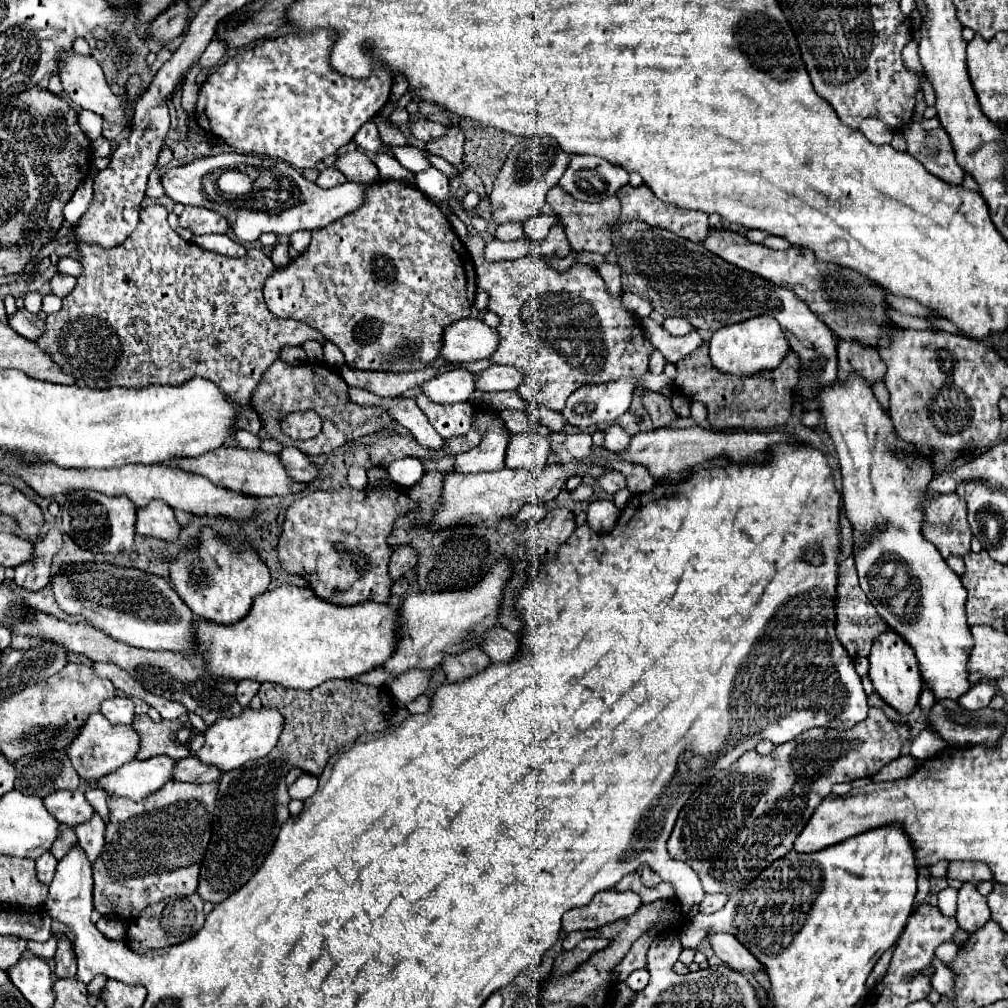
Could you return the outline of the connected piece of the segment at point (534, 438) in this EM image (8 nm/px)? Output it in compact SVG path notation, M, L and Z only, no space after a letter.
M534 431L518 433L510 437L506 451L506 467L510 469L530 469L538 473L544 469L546 459L550 455L550 441Z

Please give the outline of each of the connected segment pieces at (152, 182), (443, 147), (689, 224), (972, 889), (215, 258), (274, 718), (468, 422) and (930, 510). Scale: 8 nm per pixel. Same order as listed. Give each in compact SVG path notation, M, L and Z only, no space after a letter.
M155 168L150 174L145 191L146 196L159 198L165 194L163 187L161 186L159 181L160 173L160 170L158 168Z
M450 125L450 133L446 137L442 137L442 141L430 141L430 145L426 145L426 151L430 155L438 155L444 161L448 161L454 167L460 167L464 161L464 133L460 129L460 125Z
M630 183L626 187L622 187L618 193L618 199L622 203L622 215L620 221L628 221L628 219L640 219L652 227L662 227L662 229L670 229L674 233L678 233L680 237L686 237L690 241L702 241L708 233L708 215L702 211L690 211L690 209L682 209L678 205L672 203L664 203L660 201L648 185L640 185L640 187L632 187Z
M964 883L958 889L958 911L956 911L956 921L960 929L974 933L988 919L990 919L990 907L986 903L986 897L978 893L974 883Z
M148 205L140 211L140 221L138 227L132 231L132 235L116 247L104 249L100 245L90 245L90 243L80 243L78 245L78 261L82 263L82 275L76 277L76 287L62 299L62 309L58 313L52 313L46 317L44 325L44 333L36 339L36 345L48 353L54 363L68 375L74 377L74 385L78 387L92 387L92 389L110 389L110 387L126 387L126 389L142 389L142 387L150 387L150 385L184 385L186 381L194 379L194 377L204 377L208 381L212 381L224 395L228 401L232 401L234 405L238 405L240 417L234 421L236 429L244 429L250 431L254 435L258 435L258 431L262 429L260 417L254 409L248 407L248 399L252 395L252 391L256 389L262 373L278 359L278 351L284 345L302 345L308 339L314 339L318 343L326 343L324 337L316 331L310 329L308 325L300 323L300 321L286 321L286 319L278 319L274 317L268 309L266 303L262 301L262 281L264 277L268 277L274 271L274 263L268 259L268 255L260 249L250 249L244 257L240 259L232 259L232 257L224 257L212 251L206 251L202 247L198 247L192 241L184 241L170 225L168 225L168 211L162 205Z
M246 707L240 715L218 719L214 725L210 725L206 729L206 733L204 733L206 743L200 749L198 759L208 765L216 765L222 771L238 769L246 761L266 757L278 743L282 725L284 725L284 717L280 715L278 709L274 709L274 707L260 707L260 709Z
M422 393L416 397L418 407L428 417L432 427L444 437L462 437L472 427L472 415L474 407L470 403L452 403L452 405L434 405L422 397Z
M956 493L940 495L928 503L922 529L944 559L970 553L972 533L966 521L966 503L960 501Z

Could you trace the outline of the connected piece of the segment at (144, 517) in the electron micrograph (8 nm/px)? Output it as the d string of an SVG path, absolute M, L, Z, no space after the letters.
M150 501L146 507L138 507L136 511L136 533L174 541L178 537L180 525L174 519L174 511L164 501Z

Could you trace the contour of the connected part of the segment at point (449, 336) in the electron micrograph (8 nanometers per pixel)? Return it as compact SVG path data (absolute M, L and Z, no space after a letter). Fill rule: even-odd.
M462 319L444 329L440 341L440 357L448 363L472 363L472 361L488 359L490 353L494 351L494 345L498 345L496 329L484 325L480 319Z

